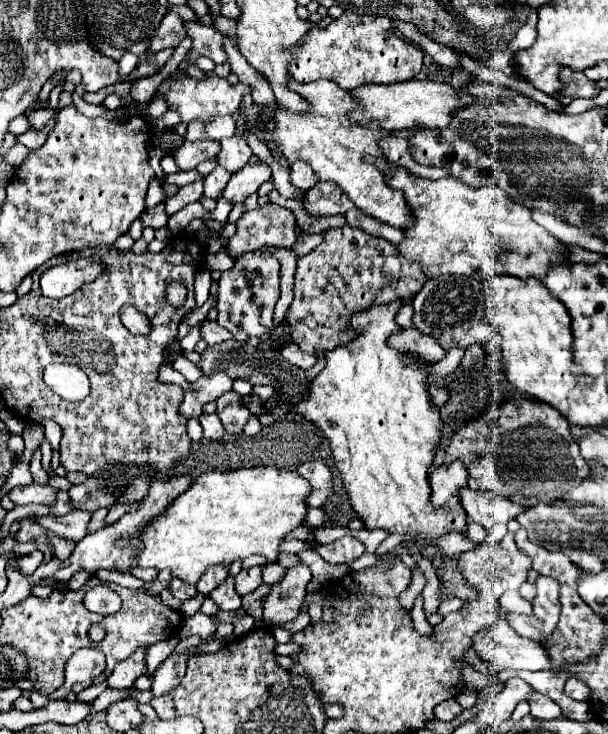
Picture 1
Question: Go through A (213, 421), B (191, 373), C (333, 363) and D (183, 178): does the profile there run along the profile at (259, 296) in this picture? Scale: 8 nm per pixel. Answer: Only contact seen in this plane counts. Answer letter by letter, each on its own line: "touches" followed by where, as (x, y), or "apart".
A: apart
B: apart
C: apart
D: apart

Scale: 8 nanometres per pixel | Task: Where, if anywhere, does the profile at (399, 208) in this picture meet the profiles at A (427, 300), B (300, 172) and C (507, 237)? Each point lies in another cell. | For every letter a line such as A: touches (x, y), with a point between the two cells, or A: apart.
A: apart
B: touches (310, 168)
C: touches (390, 187)

